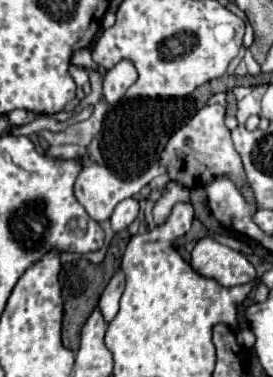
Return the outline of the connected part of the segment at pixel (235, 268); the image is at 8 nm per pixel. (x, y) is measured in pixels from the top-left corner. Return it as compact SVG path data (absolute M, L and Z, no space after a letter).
M204 236L192 250L192 266L206 278L214 278L222 286L248 284L256 278L254 266L236 250Z

